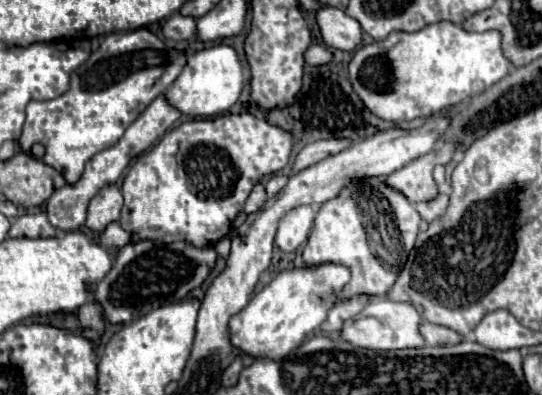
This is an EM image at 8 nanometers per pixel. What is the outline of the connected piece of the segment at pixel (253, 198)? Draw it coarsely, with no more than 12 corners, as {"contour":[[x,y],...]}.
{"contour":[[262,183],[254,187],[246,201],[244,213],[258,211],[266,201]]}

